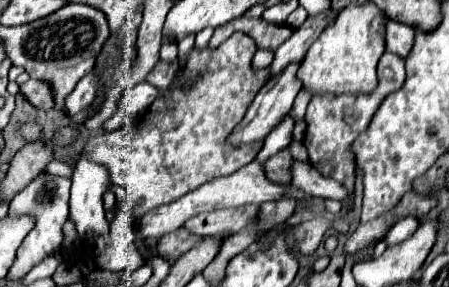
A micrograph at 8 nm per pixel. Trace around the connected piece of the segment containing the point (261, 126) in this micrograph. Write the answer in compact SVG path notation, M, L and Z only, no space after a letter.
M291 63L289 67L285 67L283 71L279 71L277 75L273 75L273 79L267 81L267 85L257 93L257 97L253 99L245 119L237 125L237 131L233 131L233 137L229 137L229 143L253 143L253 141L263 141L269 131L277 125L277 119L281 119L281 115L287 115L291 111L291 105L297 97L297 93L301 91L301 81L297 79L297 69L301 63Z

